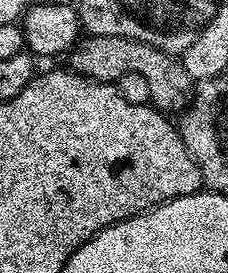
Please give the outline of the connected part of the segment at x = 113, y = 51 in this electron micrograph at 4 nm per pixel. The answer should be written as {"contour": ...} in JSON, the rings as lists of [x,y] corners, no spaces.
{"contour":[[[82,36],[69,51],[67,61],[68,69],[75,74],[82,74],[84,78],[90,78],[92,82],[115,84],[127,76],[127,72],[139,72],[139,76],[144,76],[151,87],[150,103],[162,112],[180,112],[186,109],[195,89],[193,79],[187,76],[183,64],[174,55],[127,36]]]}

